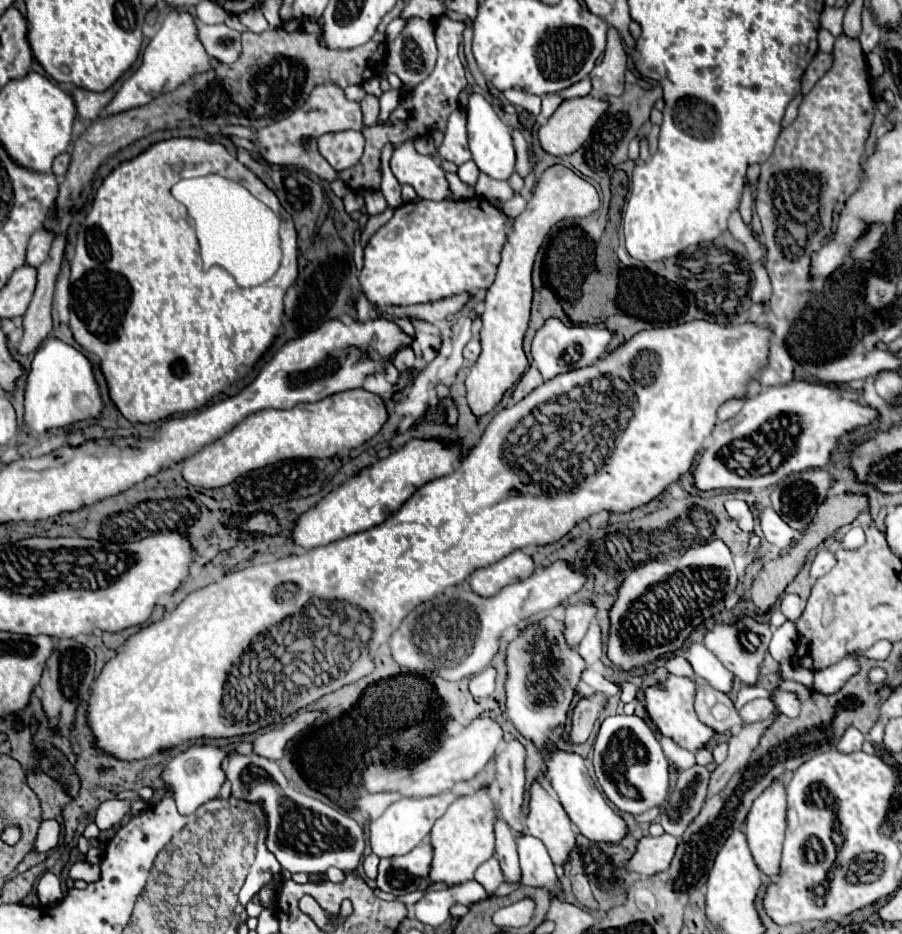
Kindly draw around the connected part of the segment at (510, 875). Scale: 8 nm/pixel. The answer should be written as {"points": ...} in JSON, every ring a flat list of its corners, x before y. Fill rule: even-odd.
{"points":[[496,816,494,836,496,836,496,856,500,860,506,880,518,882,520,880,520,866,516,860,516,842,512,840,512,828,502,820,502,816]]}

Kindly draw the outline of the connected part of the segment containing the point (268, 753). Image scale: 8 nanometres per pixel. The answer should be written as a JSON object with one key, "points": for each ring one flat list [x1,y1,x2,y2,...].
{"points":[[312,710,296,712,296,716,288,718,282,726,256,736,252,740,252,752,258,756,264,756,268,760,280,760,280,756,284,754,284,744,292,736,296,736,296,732,300,732,300,728,308,728,308,724,312,724,312,720,316,720,318,716,320,716,320,712,312,712]]}

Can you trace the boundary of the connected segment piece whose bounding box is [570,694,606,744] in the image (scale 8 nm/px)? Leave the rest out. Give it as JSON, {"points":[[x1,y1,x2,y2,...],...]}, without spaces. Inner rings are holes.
{"points":[[602,694,598,696,592,696,590,700,588,698,582,698,574,710,572,710,572,742,586,742,586,738,590,736,592,728,594,728,594,722,598,718,598,712,606,706,606,698]]}

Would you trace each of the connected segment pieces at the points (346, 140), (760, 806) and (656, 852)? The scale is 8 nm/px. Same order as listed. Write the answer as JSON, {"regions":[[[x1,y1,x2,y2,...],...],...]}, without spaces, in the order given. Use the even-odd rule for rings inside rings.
{"regions":[[[358,130,322,134,318,138,318,152,336,172,342,172,360,160,364,152,364,136]],[[774,780,752,804,748,816,746,816,746,824,744,824,744,832,748,838,748,846,752,850,752,856,758,864,758,868,768,874,770,878,776,876,776,872,780,870,780,854,782,854,782,842,784,842,784,830,786,830,786,790,784,784,780,780]],[[666,832,662,836,642,836,636,842,634,854,624,862,624,868,630,872,632,870,638,872,642,878,662,872,672,862,676,844,678,844,678,838]]]}

